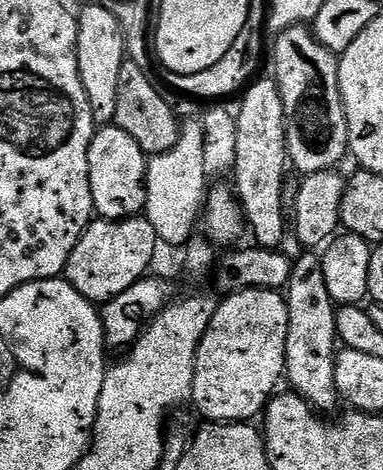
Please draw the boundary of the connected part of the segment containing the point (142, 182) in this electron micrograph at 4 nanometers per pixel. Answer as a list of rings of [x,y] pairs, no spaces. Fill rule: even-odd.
[[[102,126],[95,131],[88,150],[88,166],[90,167],[90,185],[92,186],[92,202],[94,211],[103,220],[124,220],[127,216],[137,216],[146,206],[146,165],[147,153],[128,134],[117,126]]]

